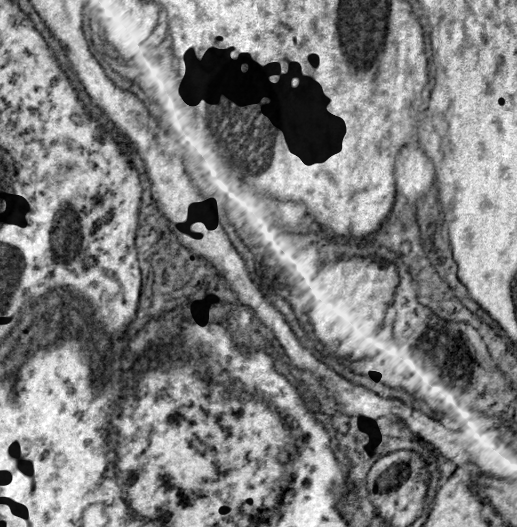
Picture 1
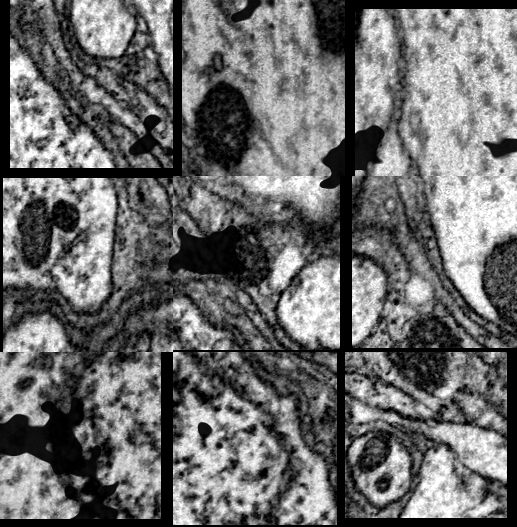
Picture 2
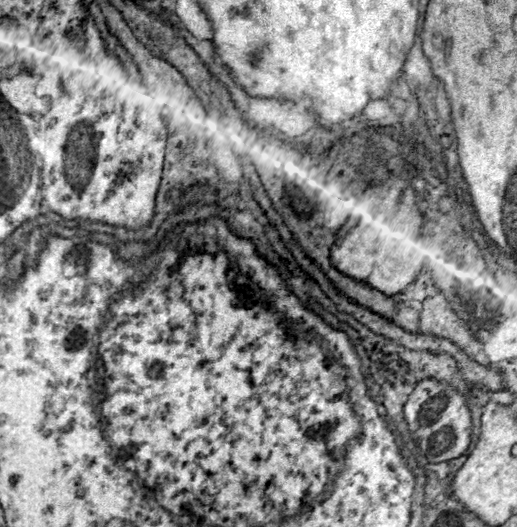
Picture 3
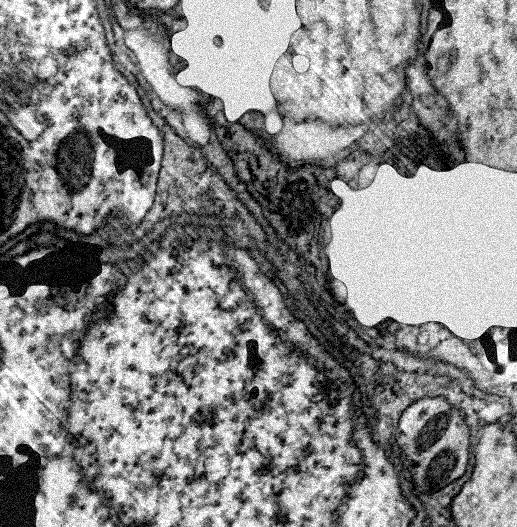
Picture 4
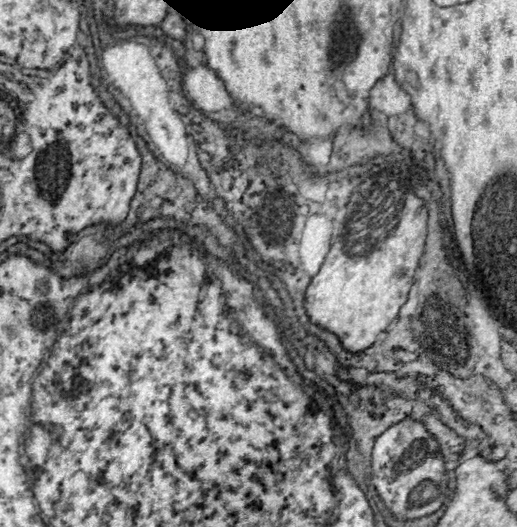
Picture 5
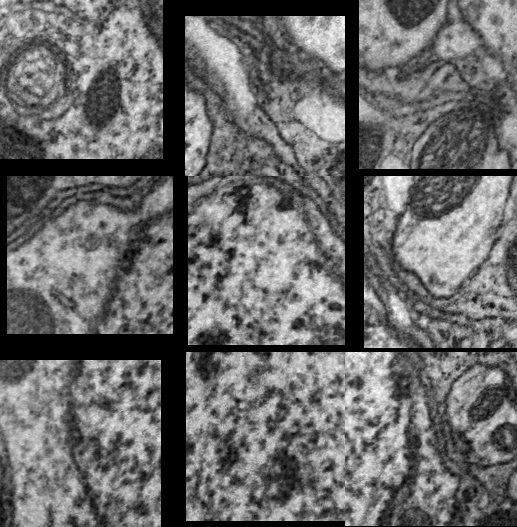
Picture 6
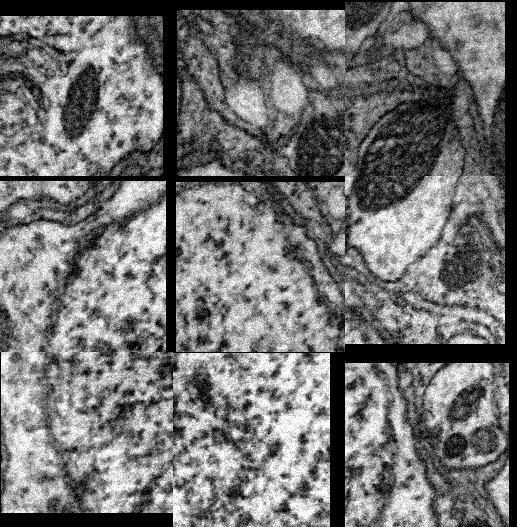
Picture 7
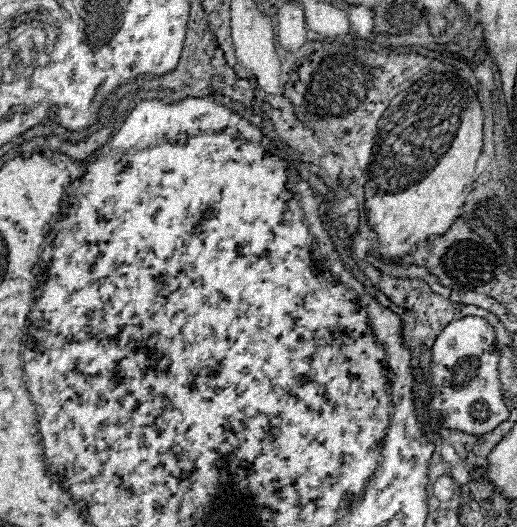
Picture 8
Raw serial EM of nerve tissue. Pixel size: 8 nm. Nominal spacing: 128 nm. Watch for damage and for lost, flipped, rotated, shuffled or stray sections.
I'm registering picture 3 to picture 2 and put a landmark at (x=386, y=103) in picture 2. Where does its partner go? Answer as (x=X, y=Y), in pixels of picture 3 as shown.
(x=412, y=45)

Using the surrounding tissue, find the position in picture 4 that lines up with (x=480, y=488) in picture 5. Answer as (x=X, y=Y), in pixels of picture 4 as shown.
(x=515, y=446)

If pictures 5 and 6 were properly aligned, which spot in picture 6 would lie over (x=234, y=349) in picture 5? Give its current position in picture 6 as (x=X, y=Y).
(x=309, y=307)

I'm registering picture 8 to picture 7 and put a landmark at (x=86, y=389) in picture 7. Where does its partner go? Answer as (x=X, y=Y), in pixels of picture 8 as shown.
(x=65, y=358)

